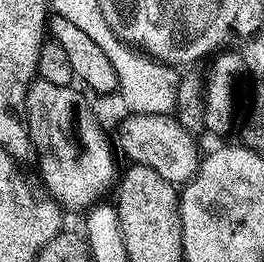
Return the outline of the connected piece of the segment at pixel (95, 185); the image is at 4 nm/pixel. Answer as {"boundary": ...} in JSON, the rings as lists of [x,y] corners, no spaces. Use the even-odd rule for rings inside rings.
{"boundary":[[[39,79],[33,81],[26,95],[26,119],[28,120],[28,140],[32,143],[35,156],[40,156],[40,175],[49,189],[47,192],[61,206],[69,205],[72,209],[84,211],[97,202],[99,197],[96,196],[108,184],[111,186],[117,180],[118,168],[116,169],[116,161],[112,158],[114,145],[109,134],[108,137],[104,134],[95,111],[88,106],[87,99],[83,97],[85,94],[79,88],[77,89],[72,85],[46,83]]]}

